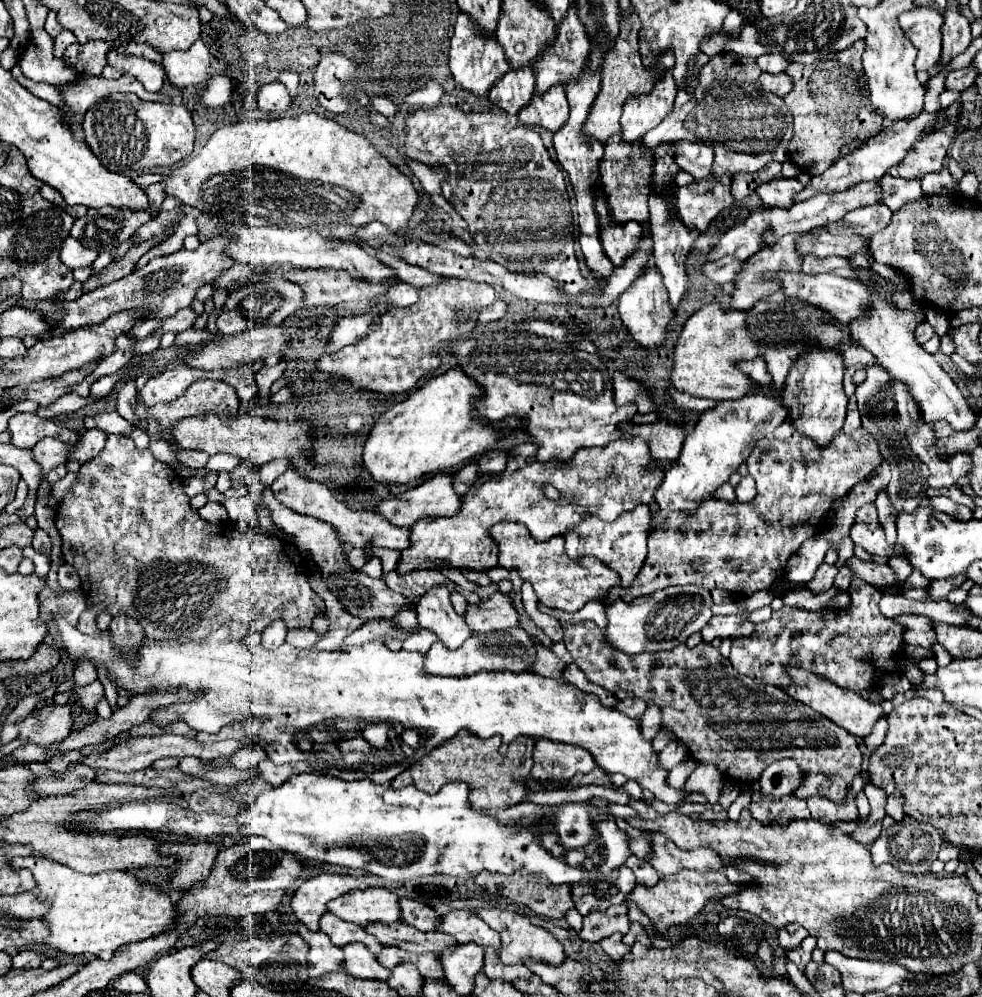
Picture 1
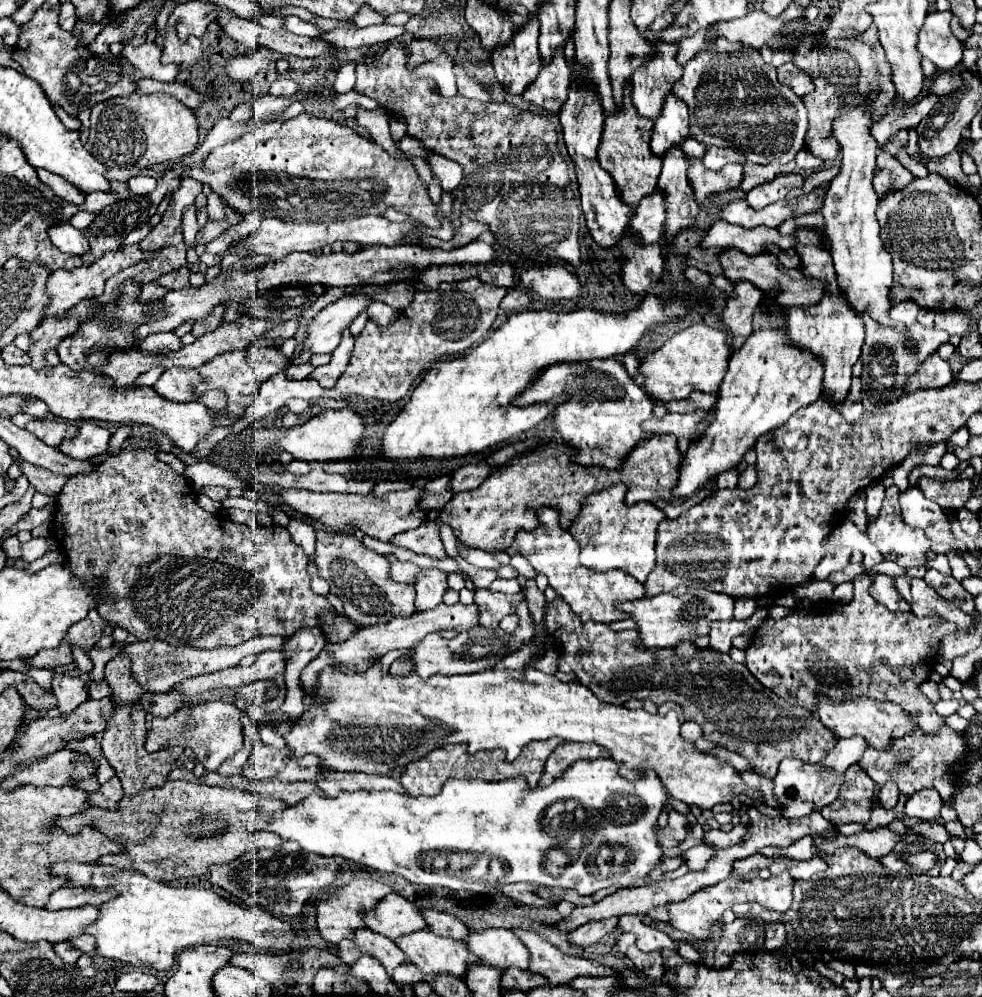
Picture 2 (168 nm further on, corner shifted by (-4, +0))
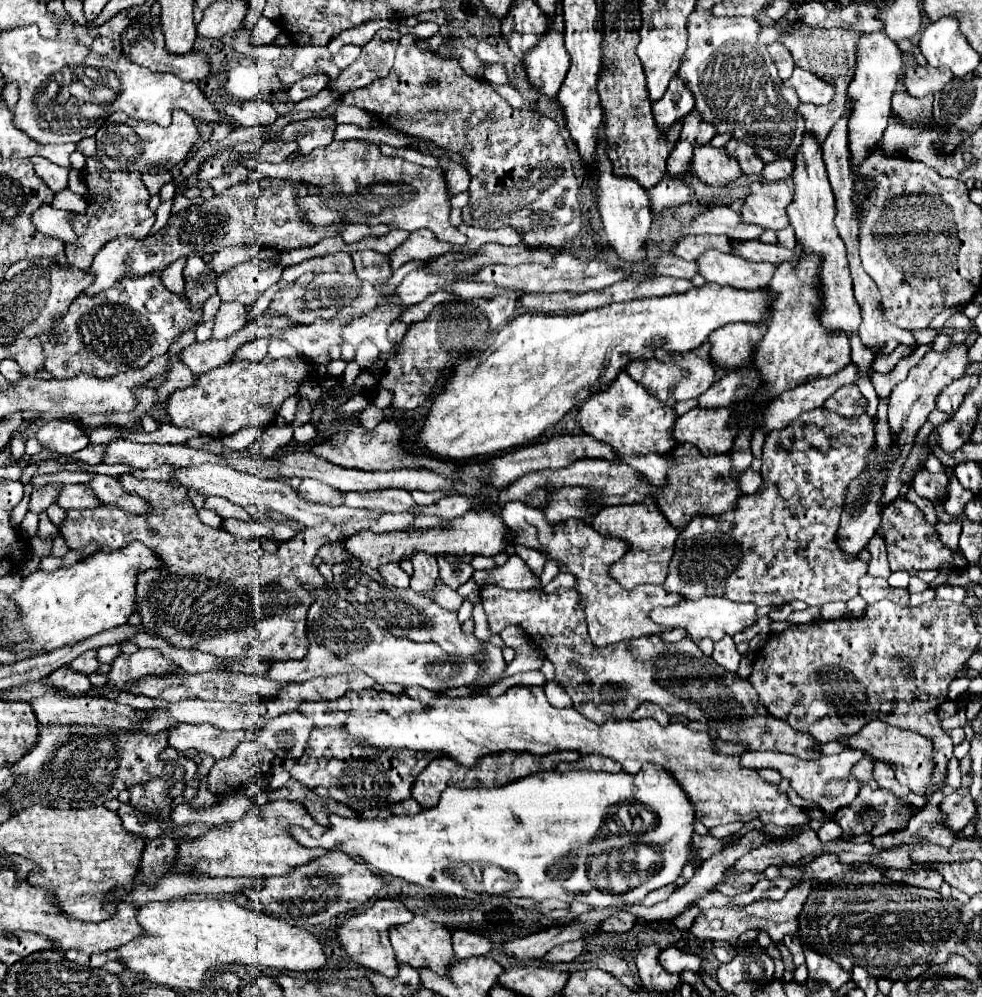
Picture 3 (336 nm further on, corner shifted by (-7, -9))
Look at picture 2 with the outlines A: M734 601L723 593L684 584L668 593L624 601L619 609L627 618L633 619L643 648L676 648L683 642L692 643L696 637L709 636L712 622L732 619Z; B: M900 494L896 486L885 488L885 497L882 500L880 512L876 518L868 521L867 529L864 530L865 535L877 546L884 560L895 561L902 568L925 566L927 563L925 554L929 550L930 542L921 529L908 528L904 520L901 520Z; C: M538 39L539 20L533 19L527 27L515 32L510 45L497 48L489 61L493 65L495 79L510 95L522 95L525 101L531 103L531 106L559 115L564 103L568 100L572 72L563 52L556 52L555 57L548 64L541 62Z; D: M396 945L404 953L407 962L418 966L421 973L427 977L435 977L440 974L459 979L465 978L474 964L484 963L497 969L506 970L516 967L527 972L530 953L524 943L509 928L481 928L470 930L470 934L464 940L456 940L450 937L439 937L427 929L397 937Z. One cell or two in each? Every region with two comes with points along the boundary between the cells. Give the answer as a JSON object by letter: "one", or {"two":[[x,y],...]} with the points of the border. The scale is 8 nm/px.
{"A":"one","B":"one","C":{"two":[[541,62],[538,75],[522,94]]},"D":{"two":[[464,940],[464,944],[481,962]]}}

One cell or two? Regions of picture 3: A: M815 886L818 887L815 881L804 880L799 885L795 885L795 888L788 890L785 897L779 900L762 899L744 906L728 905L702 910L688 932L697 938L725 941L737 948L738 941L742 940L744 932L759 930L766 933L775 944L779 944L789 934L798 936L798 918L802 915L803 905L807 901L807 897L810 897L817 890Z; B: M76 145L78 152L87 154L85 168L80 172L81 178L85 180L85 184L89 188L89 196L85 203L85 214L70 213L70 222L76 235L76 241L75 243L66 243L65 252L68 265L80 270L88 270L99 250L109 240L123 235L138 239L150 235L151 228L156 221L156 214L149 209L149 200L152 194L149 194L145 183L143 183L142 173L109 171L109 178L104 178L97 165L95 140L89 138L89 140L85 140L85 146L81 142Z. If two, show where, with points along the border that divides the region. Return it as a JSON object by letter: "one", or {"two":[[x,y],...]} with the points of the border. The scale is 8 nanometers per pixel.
{"A":"one","B":"one"}

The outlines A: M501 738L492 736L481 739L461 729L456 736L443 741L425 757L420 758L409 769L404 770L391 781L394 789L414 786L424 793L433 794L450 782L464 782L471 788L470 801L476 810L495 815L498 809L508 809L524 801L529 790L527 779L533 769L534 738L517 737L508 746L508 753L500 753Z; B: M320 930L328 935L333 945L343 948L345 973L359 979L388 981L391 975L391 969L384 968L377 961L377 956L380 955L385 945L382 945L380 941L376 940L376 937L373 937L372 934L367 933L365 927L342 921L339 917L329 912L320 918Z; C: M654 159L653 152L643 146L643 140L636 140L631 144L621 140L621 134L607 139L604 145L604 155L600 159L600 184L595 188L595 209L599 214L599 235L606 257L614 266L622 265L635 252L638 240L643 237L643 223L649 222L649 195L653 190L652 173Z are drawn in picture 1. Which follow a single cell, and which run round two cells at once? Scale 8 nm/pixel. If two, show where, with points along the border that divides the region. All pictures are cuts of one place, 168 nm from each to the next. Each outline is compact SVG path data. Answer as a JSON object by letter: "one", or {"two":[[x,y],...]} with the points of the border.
{"A":"one","B":{"two":[[342,947],[345,944],[358,941],[376,956]]},"C":{"two":[[600,182],[612,219],[617,223],[635,220],[642,224]]}}

